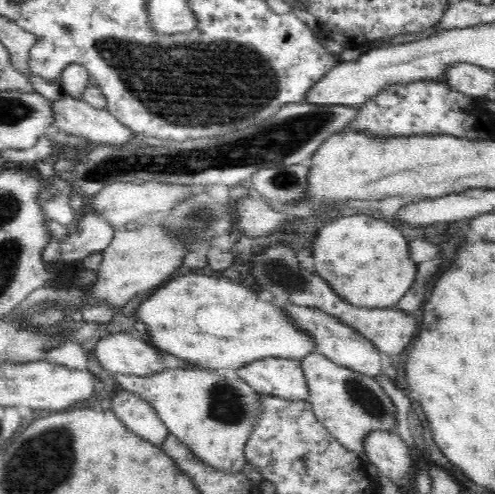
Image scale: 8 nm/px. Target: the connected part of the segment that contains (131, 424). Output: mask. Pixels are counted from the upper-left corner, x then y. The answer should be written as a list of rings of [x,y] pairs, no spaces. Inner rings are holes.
[[[130,391],[117,392],[113,398],[113,410],[117,418],[133,434],[161,447],[169,433],[165,423],[159,418],[155,409],[143,401],[139,395]]]

